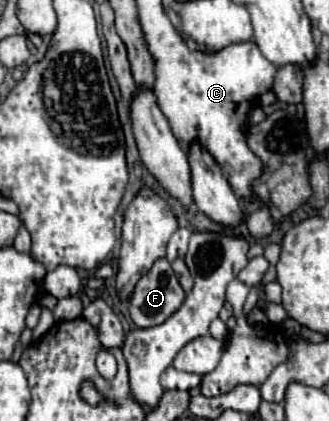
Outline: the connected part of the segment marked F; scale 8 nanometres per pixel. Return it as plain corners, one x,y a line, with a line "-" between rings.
159,258
149,272
141,276
131,298
129,312
137,328
163,324
185,300
185,292
167,258

